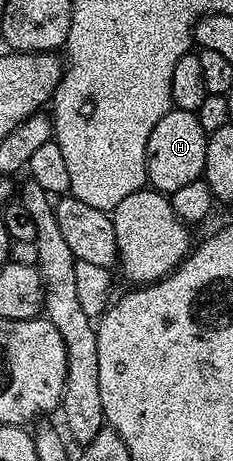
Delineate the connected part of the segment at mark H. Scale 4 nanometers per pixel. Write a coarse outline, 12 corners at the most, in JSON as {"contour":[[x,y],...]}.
{"contour":[[170,109],[147,137],[148,186],[162,193],[204,176],[207,132]]}

